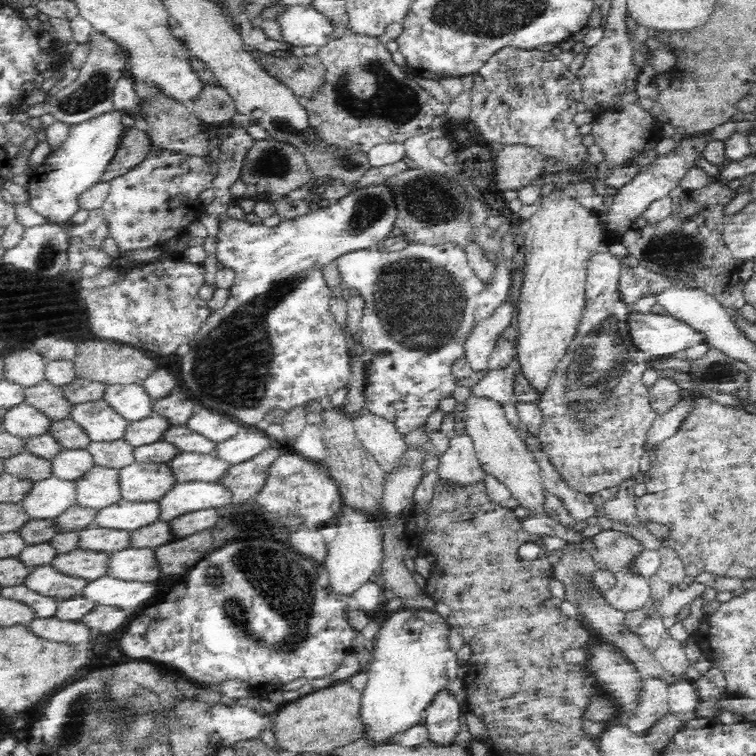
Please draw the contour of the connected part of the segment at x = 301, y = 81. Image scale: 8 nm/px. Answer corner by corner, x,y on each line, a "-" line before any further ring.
255,49
250,53
266,72
290,87
298,98
310,98
311,94
322,84
326,68
323,67
317,54
276,58

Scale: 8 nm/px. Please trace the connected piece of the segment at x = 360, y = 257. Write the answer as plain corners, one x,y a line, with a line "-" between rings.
409,242
399,251
376,248
351,250
334,261
340,271
341,281
364,297
365,306
357,341
374,355
367,366
363,390
365,410
390,420
403,435
424,428
428,415
438,408
440,401
453,397
457,379
452,374
452,365
464,356
472,329
508,298
514,271
511,258
504,260
504,257
500,257
493,262
490,280
478,277
467,263
463,248
454,242
436,246

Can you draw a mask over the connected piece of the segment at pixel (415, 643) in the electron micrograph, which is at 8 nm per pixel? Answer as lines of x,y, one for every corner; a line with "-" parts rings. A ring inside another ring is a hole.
410,607
388,614
374,638
371,652
374,659
365,669
367,682
362,692
361,719
366,724
366,737
388,743
394,733
418,725
422,711
424,712
434,695
446,687
450,680
457,678
458,658
456,651
450,649
450,631
447,618
440,616
435,610

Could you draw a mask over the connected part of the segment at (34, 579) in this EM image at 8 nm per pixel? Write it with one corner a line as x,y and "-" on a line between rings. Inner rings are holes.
50,563
32,569
24,584
34,592
46,596
57,599
71,599
82,595
84,588
89,584
89,580
64,574

